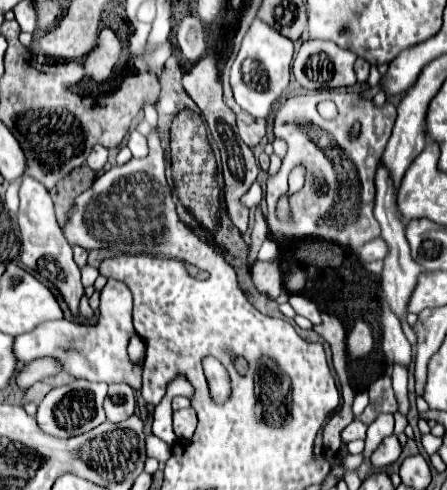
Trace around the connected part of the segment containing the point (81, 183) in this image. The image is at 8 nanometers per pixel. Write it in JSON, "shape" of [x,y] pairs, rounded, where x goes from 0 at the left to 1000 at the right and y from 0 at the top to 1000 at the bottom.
{"shape":[[[177,339],[177,343],[163,343],[163,351],[154,351],[145,363],[136,363],[128,371],[123,384],[110,388],[119,416],[123,416],[128,449],[136,461],[150,453],[150,433],[154,433],[154,424],[163,424],[168,400],[181,396],[186,388],[195,388],[213,371],[213,363],[217,363],[213,347],[204,347],[195,339]]]}

